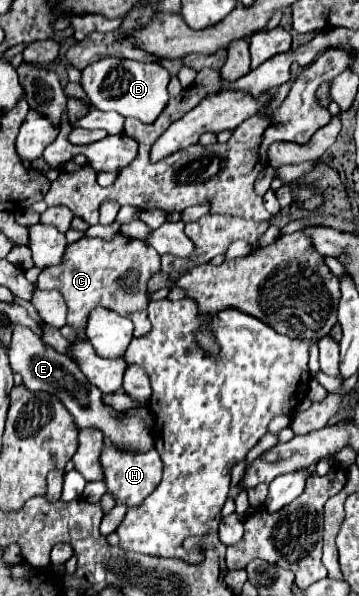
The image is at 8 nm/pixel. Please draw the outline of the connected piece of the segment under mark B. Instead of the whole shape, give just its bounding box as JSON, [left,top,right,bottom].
[82,58,170,124]

